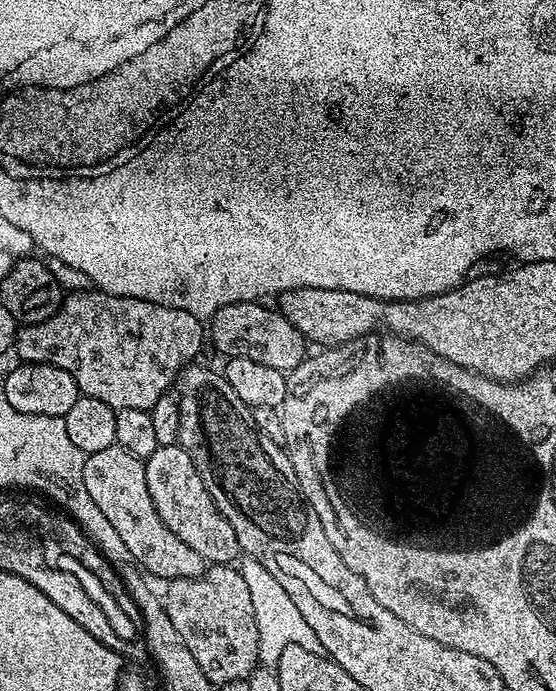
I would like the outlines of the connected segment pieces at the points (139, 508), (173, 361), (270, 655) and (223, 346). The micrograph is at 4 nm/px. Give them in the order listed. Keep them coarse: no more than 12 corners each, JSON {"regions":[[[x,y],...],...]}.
{"regions":[[[89,452],[82,482],[132,560],[161,582],[206,561],[162,522],[143,460]],[[69,291],[16,333],[81,396],[151,410],[206,344],[201,317]],[[252,556],[238,567],[258,622],[260,664],[295,644],[320,652],[282,582]],[[247,300],[210,317],[224,358],[295,373],[304,336],[275,307]]]}

